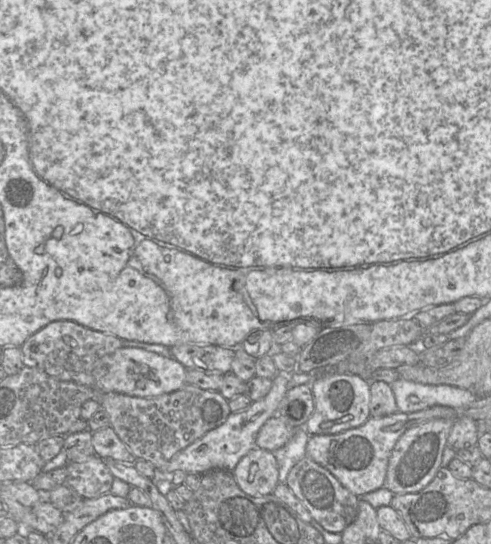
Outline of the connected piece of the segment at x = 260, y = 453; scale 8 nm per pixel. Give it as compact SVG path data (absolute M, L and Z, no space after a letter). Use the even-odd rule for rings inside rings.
M260 448L245 455L232 473L240 489L253 497L273 494L279 483L278 464L274 454Z

